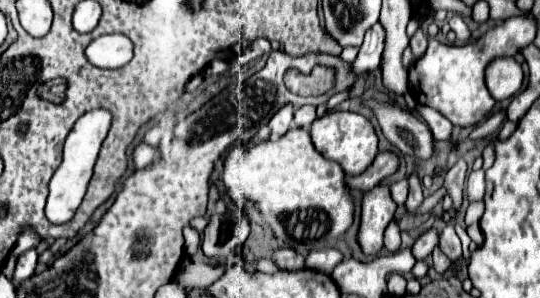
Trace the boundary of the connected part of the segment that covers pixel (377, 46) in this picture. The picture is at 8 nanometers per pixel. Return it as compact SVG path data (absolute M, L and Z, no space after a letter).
M379 22L365 34L365 40L359 48L357 60L353 62L353 70L357 74L367 72L367 68L379 68L381 62L381 52L383 52L383 28L379 26Z

